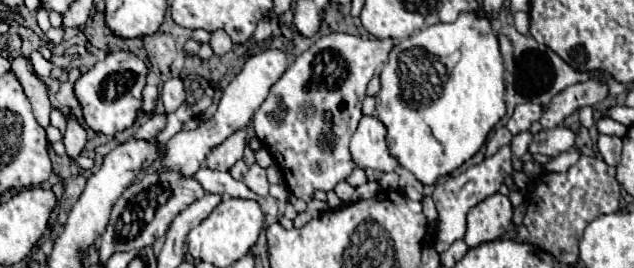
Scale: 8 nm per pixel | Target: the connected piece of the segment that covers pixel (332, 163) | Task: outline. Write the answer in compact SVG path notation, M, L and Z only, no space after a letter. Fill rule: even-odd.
M351 34L321 36L311 48L307 48L291 62L285 74L271 86L267 100L253 114L253 128L257 138L271 152L275 164L285 176L287 188L295 198L301 198L309 204L315 190L333 190L357 168L349 154L349 140L361 118L361 104L367 96L367 84L371 76L387 62L391 48L391 40L361 38Z

